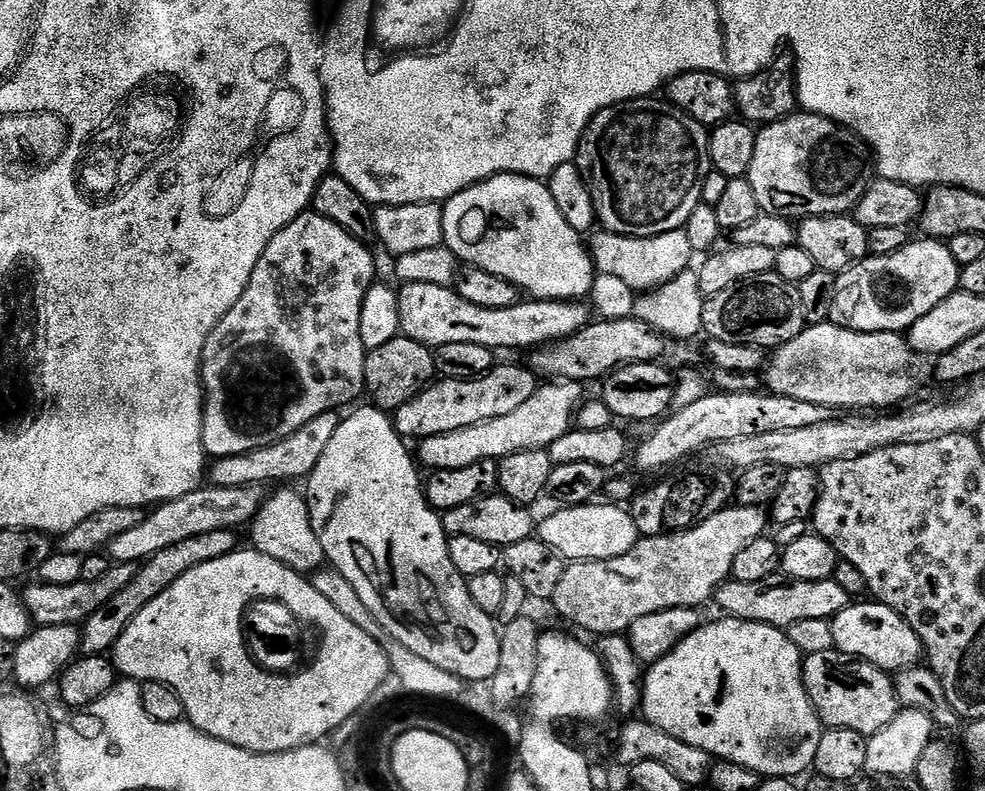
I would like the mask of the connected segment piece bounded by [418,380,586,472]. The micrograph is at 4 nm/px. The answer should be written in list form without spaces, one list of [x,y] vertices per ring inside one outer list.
[[[550,380],[541,383],[530,394],[527,402],[522,402],[510,414],[502,418],[486,418],[486,422],[474,422],[474,426],[462,426],[462,430],[450,430],[446,434],[425,436],[419,441],[418,460],[425,469],[441,472],[442,470],[462,470],[473,462],[483,460],[500,461],[518,450],[548,448],[562,434],[572,431],[576,413],[586,399],[585,385],[578,380]]]

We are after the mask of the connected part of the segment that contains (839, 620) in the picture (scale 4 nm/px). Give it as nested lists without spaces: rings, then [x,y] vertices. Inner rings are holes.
[[[879,602],[872,604],[849,603],[847,608],[832,617],[835,649],[857,660],[865,660],[883,672],[895,674],[903,668],[911,668],[921,663],[924,647],[920,644],[918,634],[890,606]]]

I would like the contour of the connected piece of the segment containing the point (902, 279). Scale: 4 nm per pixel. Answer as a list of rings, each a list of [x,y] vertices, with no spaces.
[[[936,238],[919,239],[913,239],[892,254],[869,254],[839,273],[828,320],[855,332],[904,334],[922,314],[930,314],[938,302],[957,292],[961,266],[954,262],[947,243]]]

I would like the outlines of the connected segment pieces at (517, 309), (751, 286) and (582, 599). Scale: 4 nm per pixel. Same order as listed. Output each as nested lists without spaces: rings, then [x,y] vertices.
[[[410,282],[401,283],[398,288],[400,332],[433,350],[438,346],[446,346],[446,342],[474,342],[474,346],[486,346],[493,350],[532,350],[551,344],[553,340],[565,340],[567,336],[573,336],[589,324],[588,314],[589,305],[580,300],[528,298],[506,310],[486,310],[486,306],[474,306],[474,302],[466,302],[466,298],[458,295],[452,286]]]
[[[776,271],[766,274],[754,274],[750,278],[742,278],[742,282],[734,282],[734,286],[726,286],[726,290],[718,290],[718,294],[707,297],[702,310],[703,331],[714,340],[722,342],[738,342],[752,344],[761,350],[775,350],[780,345],[798,338],[806,326],[802,314],[802,297],[798,295],[797,285],[786,282]]]
[[[736,504],[713,516],[705,516],[684,532],[645,536],[618,558],[577,560],[565,567],[558,590],[552,595],[551,607],[556,607],[562,619],[588,632],[597,632],[600,638],[627,633],[638,618],[658,610],[699,609],[731,577],[738,550],[765,535],[768,528],[770,516],[764,508]]]

